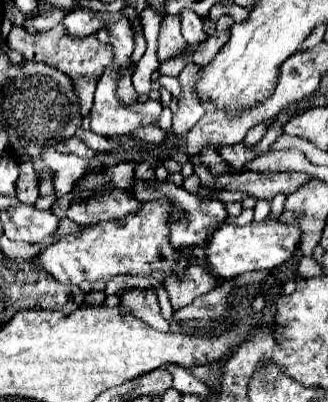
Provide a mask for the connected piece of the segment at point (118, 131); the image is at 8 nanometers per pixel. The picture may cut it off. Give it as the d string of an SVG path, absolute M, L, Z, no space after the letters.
M109 64L101 78L97 80L97 90L95 90L95 100L91 108L91 130L101 134L101 136L127 136L133 134L137 128L143 126L143 118L153 117L158 120L163 106L161 102L147 99L145 102L135 102L135 104L123 104L117 98L117 80L119 80L119 70Z

